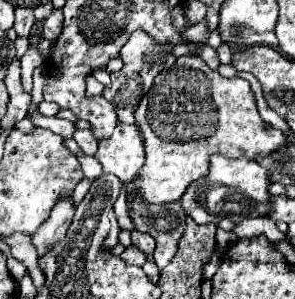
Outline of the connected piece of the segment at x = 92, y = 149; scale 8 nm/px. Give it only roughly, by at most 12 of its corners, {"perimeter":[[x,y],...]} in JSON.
{"perimeter":[[76,129],[73,139],[86,155],[95,155],[98,140],[90,130]]}

